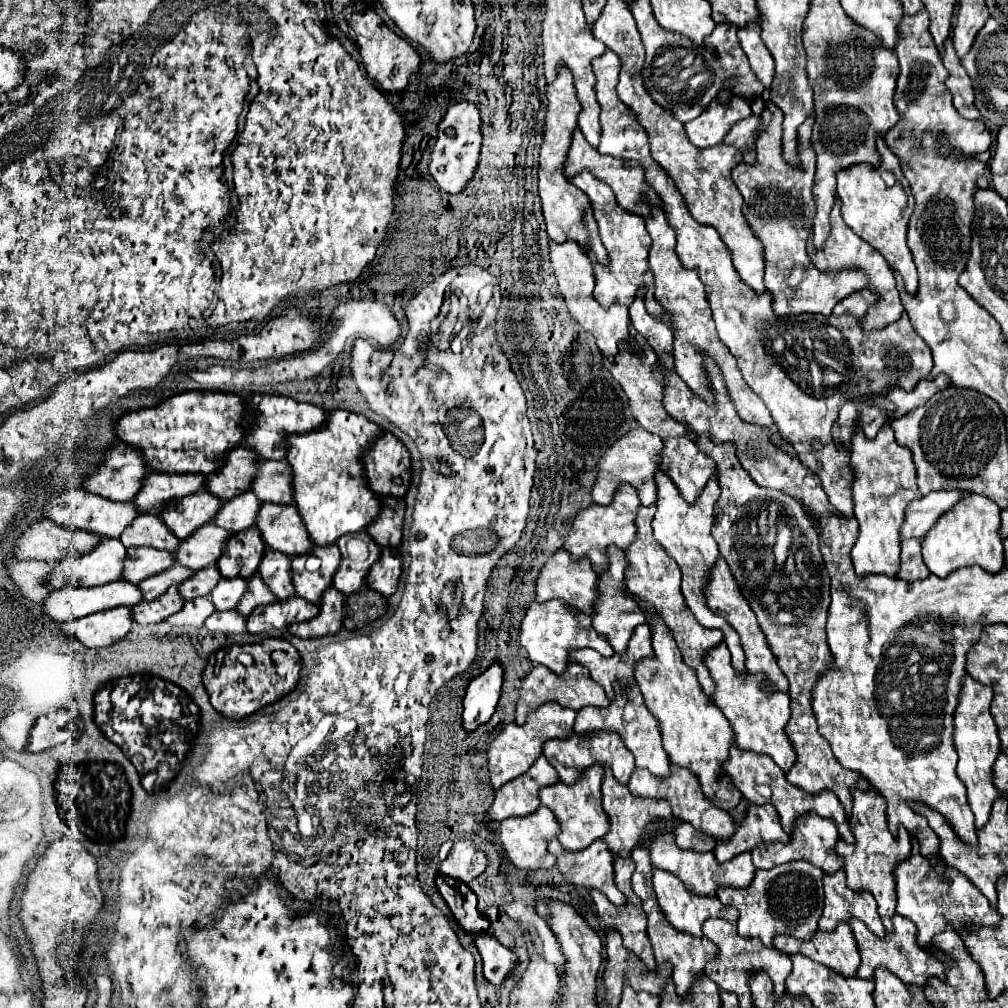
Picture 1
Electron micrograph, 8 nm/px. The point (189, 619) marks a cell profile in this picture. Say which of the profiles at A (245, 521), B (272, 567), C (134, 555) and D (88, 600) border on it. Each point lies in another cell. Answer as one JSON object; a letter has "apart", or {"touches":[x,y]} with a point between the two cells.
{"A":"apart","B":"apart","C":"apart","D":"apart"}

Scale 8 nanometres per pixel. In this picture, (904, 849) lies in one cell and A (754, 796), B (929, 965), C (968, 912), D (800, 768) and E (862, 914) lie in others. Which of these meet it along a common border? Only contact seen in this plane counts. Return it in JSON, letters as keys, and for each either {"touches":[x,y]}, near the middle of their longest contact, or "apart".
{"A":{"touches":[851,833]},"B":{"touches":[892,924]},"C":{"touches":[895,876]},"D":{"touches":[852,805]},"E":{"touches":[871,895]}}

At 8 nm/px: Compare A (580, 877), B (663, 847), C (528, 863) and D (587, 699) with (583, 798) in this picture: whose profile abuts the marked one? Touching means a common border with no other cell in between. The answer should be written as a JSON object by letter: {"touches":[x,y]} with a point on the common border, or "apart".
{"A":{"touches":[576,851]},"B":"apart","C":{"touches":[554,816]},"D":"apart"}

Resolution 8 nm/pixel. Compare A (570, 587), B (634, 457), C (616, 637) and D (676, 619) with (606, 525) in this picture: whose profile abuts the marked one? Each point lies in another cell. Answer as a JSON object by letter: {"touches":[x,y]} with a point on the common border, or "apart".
{"A":{"touches":[580,557]},"B":{"touches":[617,491]},"C":{"touches":[607,556]},"D":{"touches":[636,529]}}

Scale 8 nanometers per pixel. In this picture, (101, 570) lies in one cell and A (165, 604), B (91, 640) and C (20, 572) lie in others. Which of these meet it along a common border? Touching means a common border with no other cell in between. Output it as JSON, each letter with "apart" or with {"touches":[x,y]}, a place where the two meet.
{"A":"apart","B":"apart","C":{"touches":[49,576]}}

